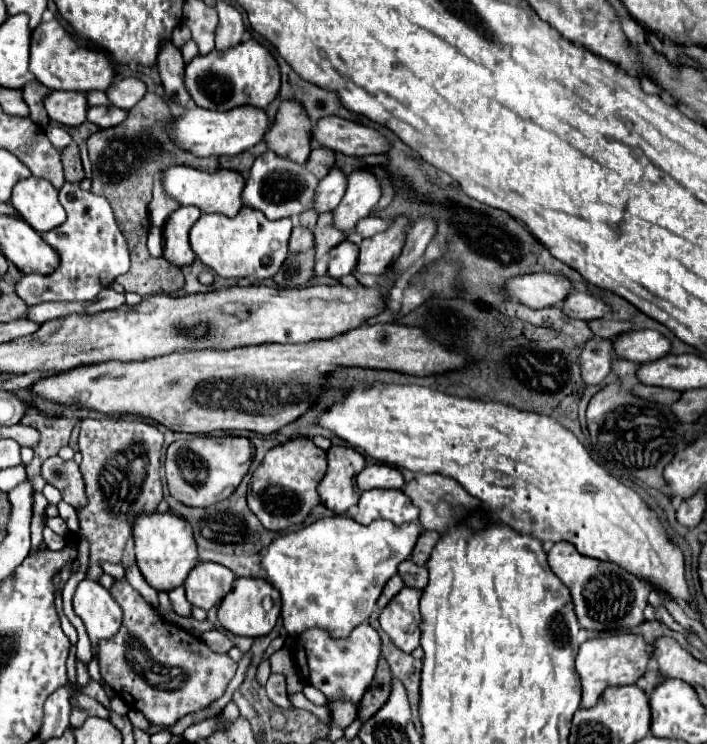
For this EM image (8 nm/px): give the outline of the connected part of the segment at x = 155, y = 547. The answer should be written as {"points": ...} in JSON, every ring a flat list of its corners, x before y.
{"points":[[155,512,155,514,143,514,143,518,135,520,133,530,135,540,135,556,137,566,145,580,155,588,169,592,175,586,181,586,189,574,189,570,199,562,197,558,197,544,191,532,191,526,187,520,179,518,175,512]]}

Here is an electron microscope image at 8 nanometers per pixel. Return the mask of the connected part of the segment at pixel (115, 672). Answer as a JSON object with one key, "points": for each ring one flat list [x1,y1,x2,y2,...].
{"points":[[115,580,109,592,123,610,123,622,115,636,99,642,99,668,103,680,129,708,139,710,149,724,171,726,187,714,209,708,223,696,235,676,237,662,227,654,213,652,201,638,161,618,127,580]]}

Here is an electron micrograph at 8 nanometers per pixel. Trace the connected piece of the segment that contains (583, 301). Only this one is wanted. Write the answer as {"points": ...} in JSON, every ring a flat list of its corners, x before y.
{"points":[[571,292,563,304,563,312,571,318,581,318,581,320,595,320,611,312,611,306,605,302,593,298,591,294,585,292]]}

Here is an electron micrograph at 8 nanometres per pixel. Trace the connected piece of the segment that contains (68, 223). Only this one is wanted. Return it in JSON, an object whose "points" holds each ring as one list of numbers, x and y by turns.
{"points":[[65,182,59,191,59,201,67,212,67,220,43,232,43,240,59,254,59,266,51,274,23,274,15,290,27,306,49,300,93,300,103,288,129,270,129,248,113,218,113,210,103,196,81,190,77,184]]}

